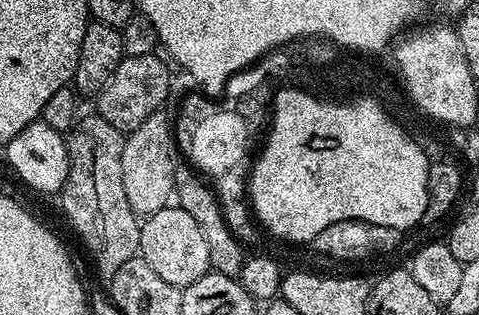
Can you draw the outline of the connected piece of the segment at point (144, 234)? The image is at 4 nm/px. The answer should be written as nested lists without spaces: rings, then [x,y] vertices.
[[[169,206],[158,210],[141,223],[138,255],[146,262],[150,262],[150,266],[153,268],[154,274],[158,274],[158,278],[170,282],[170,286],[181,290],[189,288],[194,282],[198,282],[198,278],[206,275],[212,266],[210,246],[206,246],[206,234],[202,234],[202,226],[198,226],[198,222],[194,222],[194,218],[190,218],[190,214],[186,214],[186,210],[182,210],[178,206]]]

